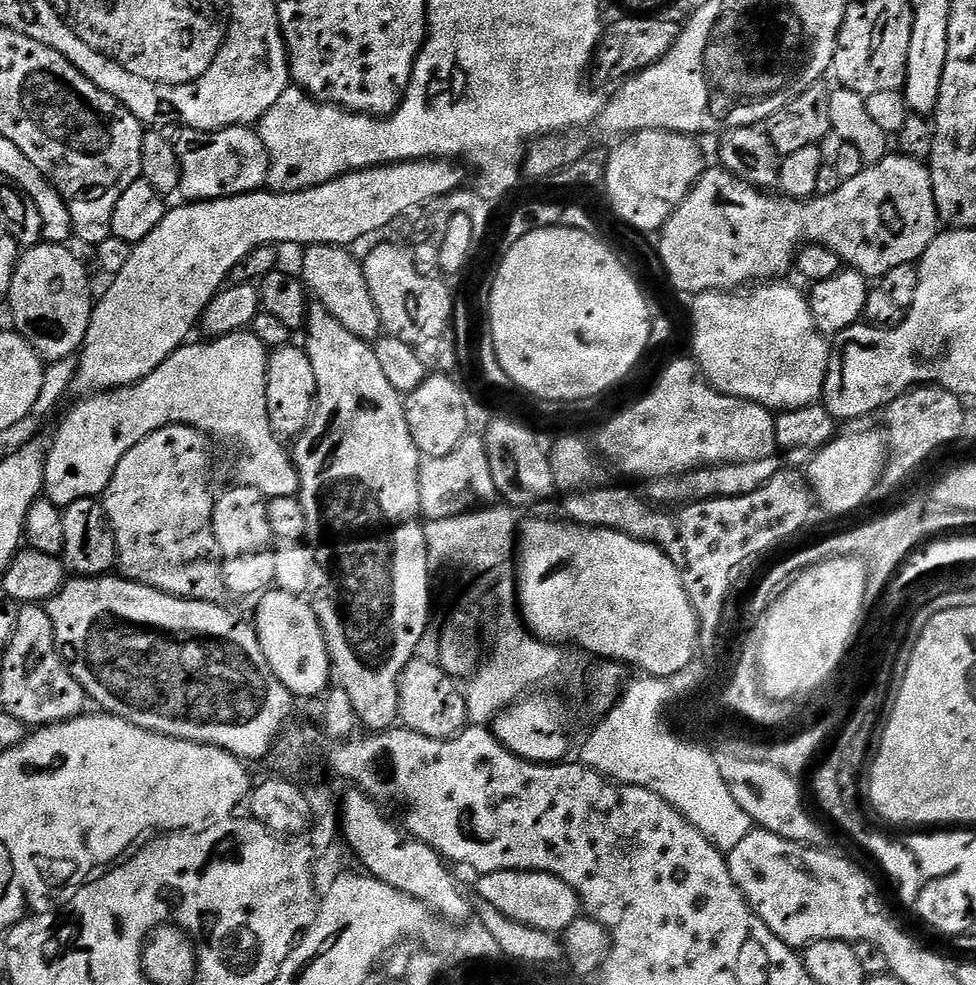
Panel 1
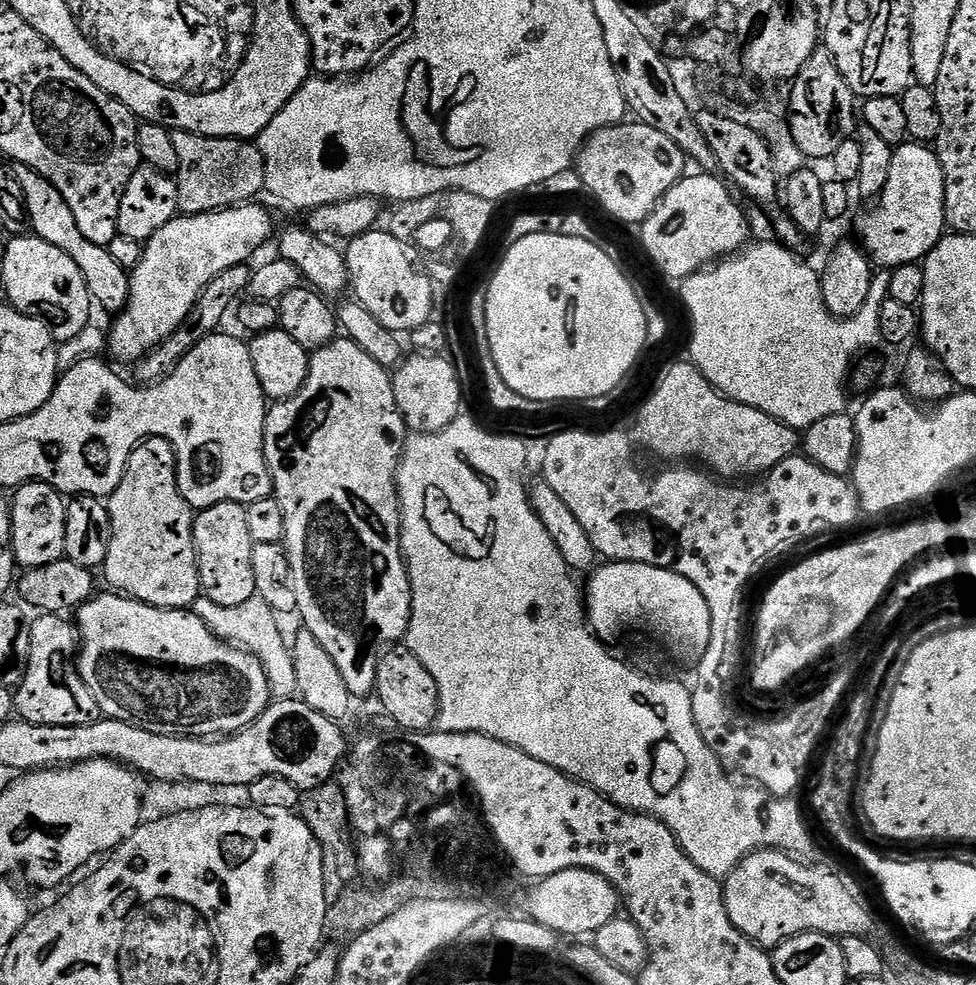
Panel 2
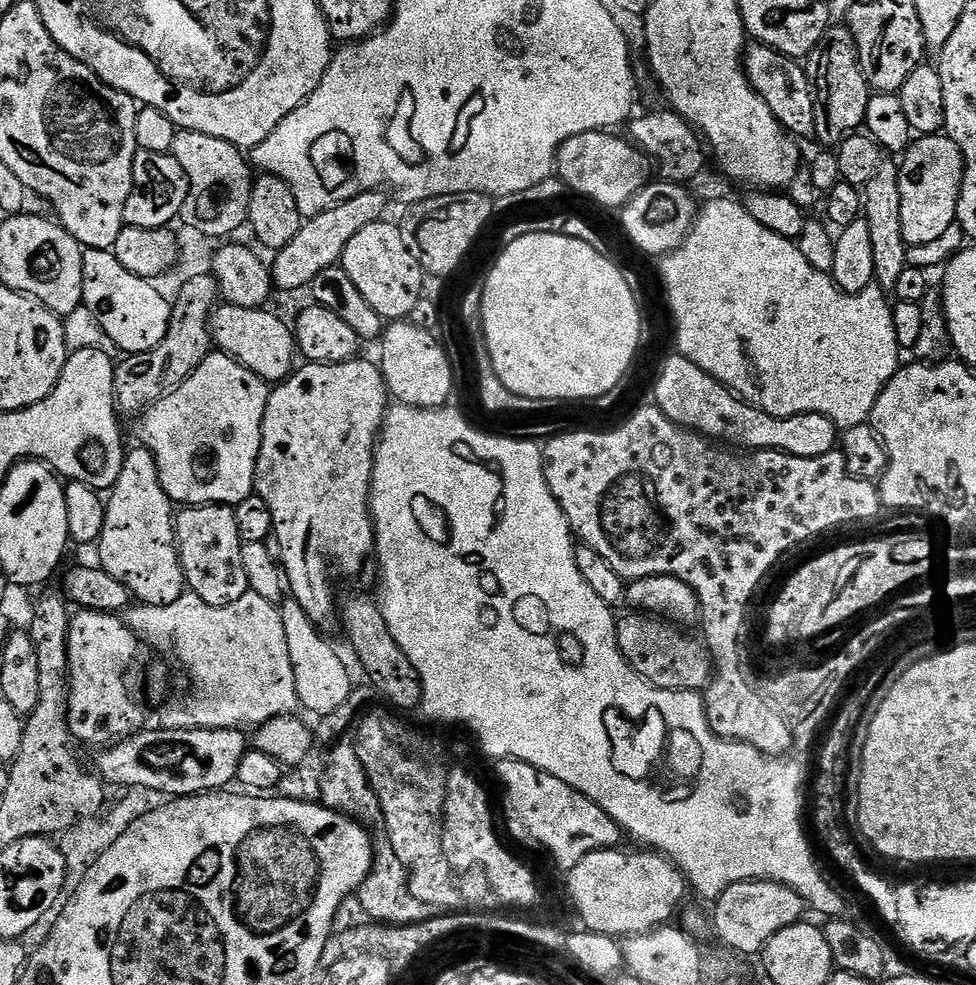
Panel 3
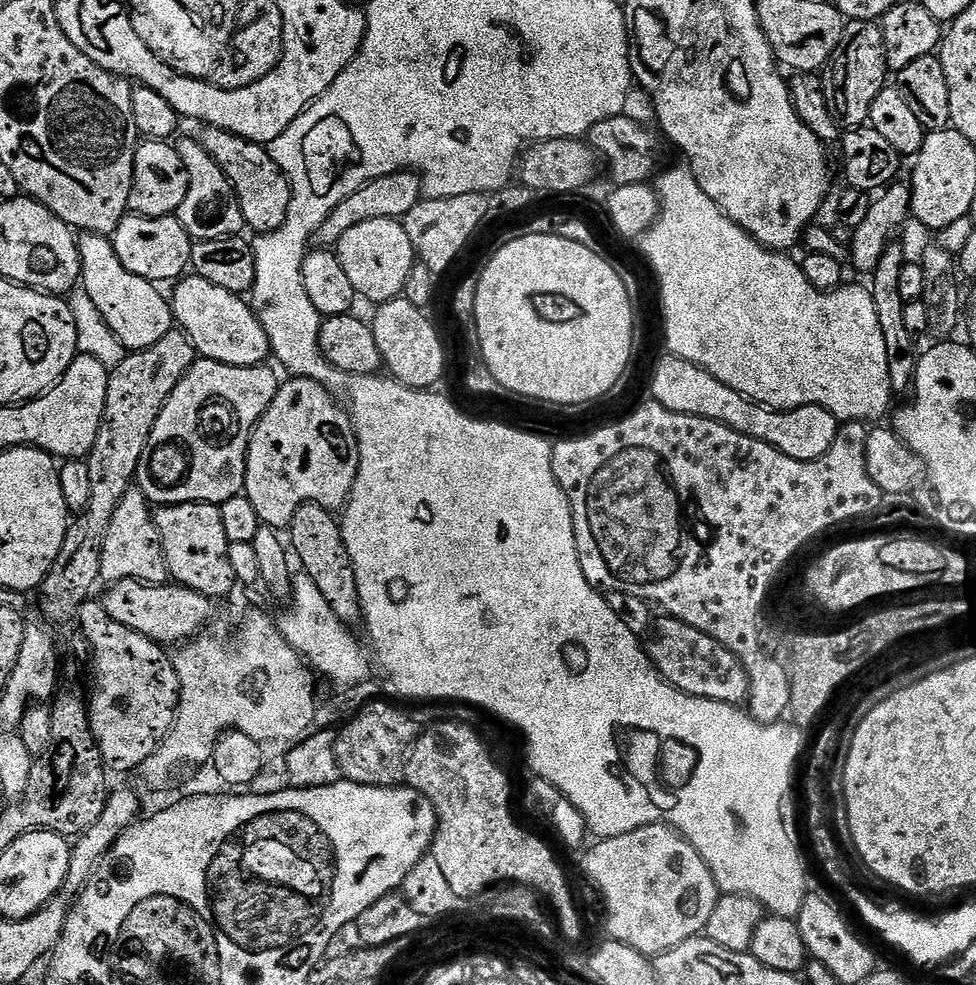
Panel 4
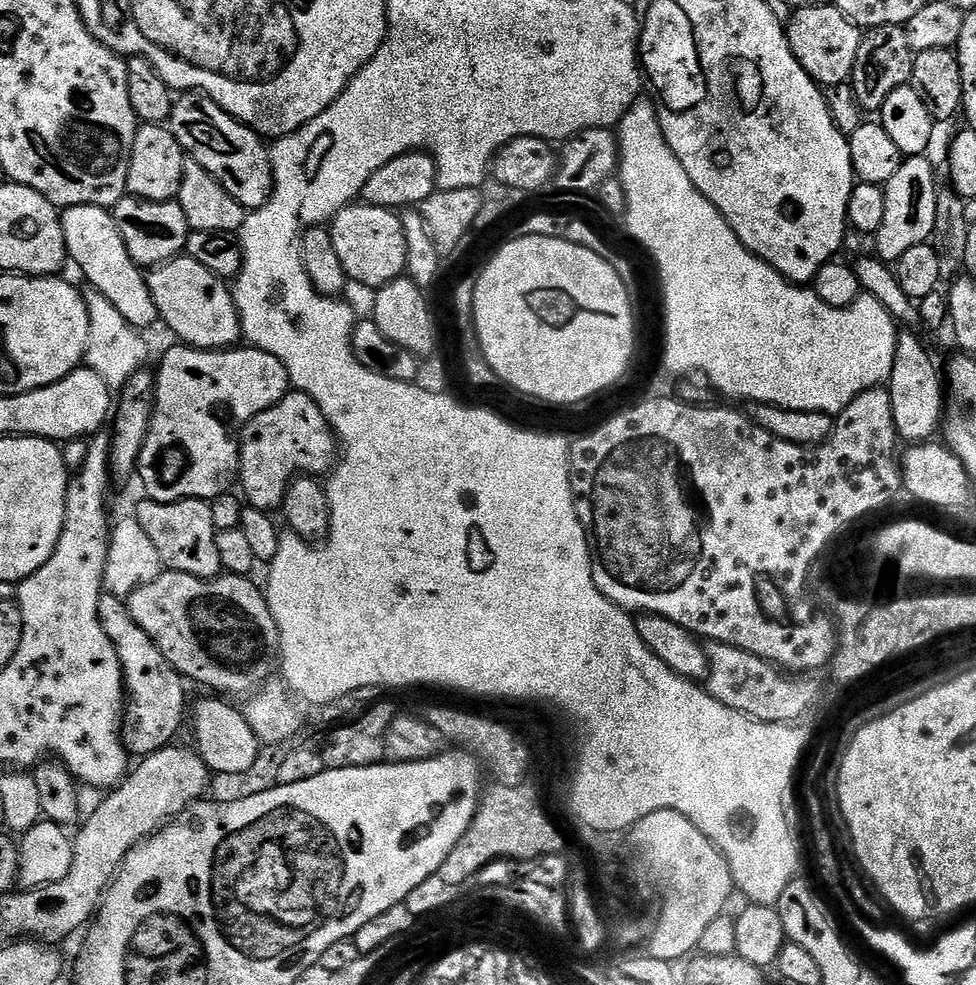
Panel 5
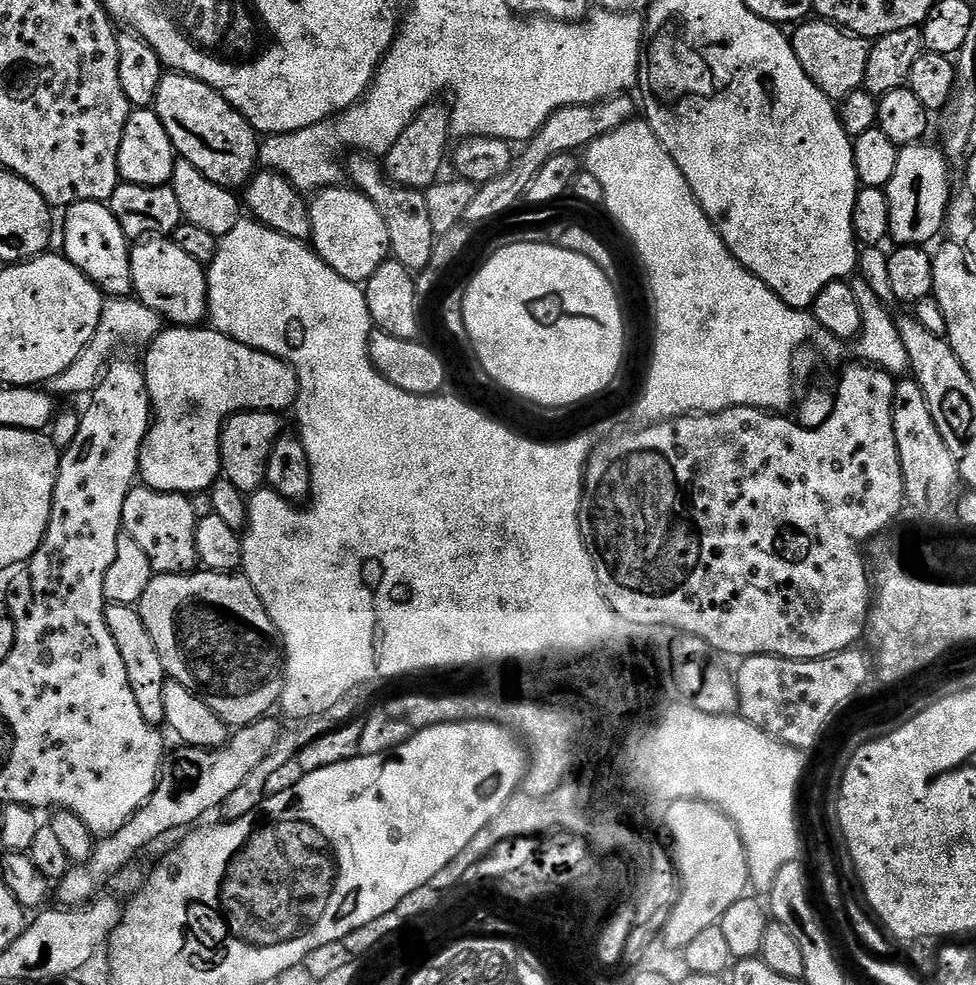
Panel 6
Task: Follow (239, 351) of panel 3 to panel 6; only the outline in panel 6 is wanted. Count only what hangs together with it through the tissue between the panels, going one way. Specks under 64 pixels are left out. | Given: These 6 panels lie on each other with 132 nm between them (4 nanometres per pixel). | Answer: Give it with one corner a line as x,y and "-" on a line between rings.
149,238
139,241
132,248
130,274
135,299
150,306
150,310
157,312
169,325
200,326
205,323
208,315
208,273
205,265
194,262
194,258
185,254
171,238

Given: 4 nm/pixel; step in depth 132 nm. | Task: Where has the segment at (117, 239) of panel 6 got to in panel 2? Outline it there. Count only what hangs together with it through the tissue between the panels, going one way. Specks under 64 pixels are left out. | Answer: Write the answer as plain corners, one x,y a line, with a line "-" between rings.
20,166
15,169
16,177
22,182
22,190
26,190
28,199
28,219
30,228
35,235
40,236
46,242
58,246
74,262
78,262
78,270
82,270
82,278
86,278
86,286
90,290
93,301
100,304
111,314
119,314
128,307
128,281
129,273
109,254
107,248
98,246
78,230
78,222
74,218
74,210
66,202
62,193
53,186
42,174
34,170

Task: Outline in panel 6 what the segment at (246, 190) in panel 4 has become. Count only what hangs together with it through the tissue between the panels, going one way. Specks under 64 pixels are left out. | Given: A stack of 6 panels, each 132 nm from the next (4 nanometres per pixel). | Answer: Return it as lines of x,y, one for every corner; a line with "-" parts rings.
169,71
158,86
154,111
162,126
166,126
179,159
189,160
210,182
240,190
252,179
260,159
258,133
238,109
206,82

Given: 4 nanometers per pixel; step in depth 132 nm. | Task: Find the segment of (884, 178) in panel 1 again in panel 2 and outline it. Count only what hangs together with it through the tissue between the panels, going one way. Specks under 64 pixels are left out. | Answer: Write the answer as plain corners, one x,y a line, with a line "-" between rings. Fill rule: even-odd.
905,142
892,153
892,169
878,202
860,220
859,243
873,265
891,270
923,261
946,232
944,166
927,144
-
685,175
660,199
663,207
645,229
645,239
653,256
676,276
692,271
701,261
719,262
749,243
748,216
732,197
733,189
719,175
695,175

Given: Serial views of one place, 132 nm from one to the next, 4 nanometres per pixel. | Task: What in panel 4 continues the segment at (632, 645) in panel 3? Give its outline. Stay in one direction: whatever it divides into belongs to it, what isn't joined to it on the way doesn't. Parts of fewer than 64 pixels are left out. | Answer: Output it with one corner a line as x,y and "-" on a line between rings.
665,615
663,619
655,621
646,640
648,656
652,659
653,666
662,674
662,678
691,696
710,698
714,702
723,704
743,705
748,699
748,675
735,654
726,650
726,646
722,646
722,642
710,638
710,634
702,634
702,630
694,630
694,626
690,626
686,622
676,620
670,615

